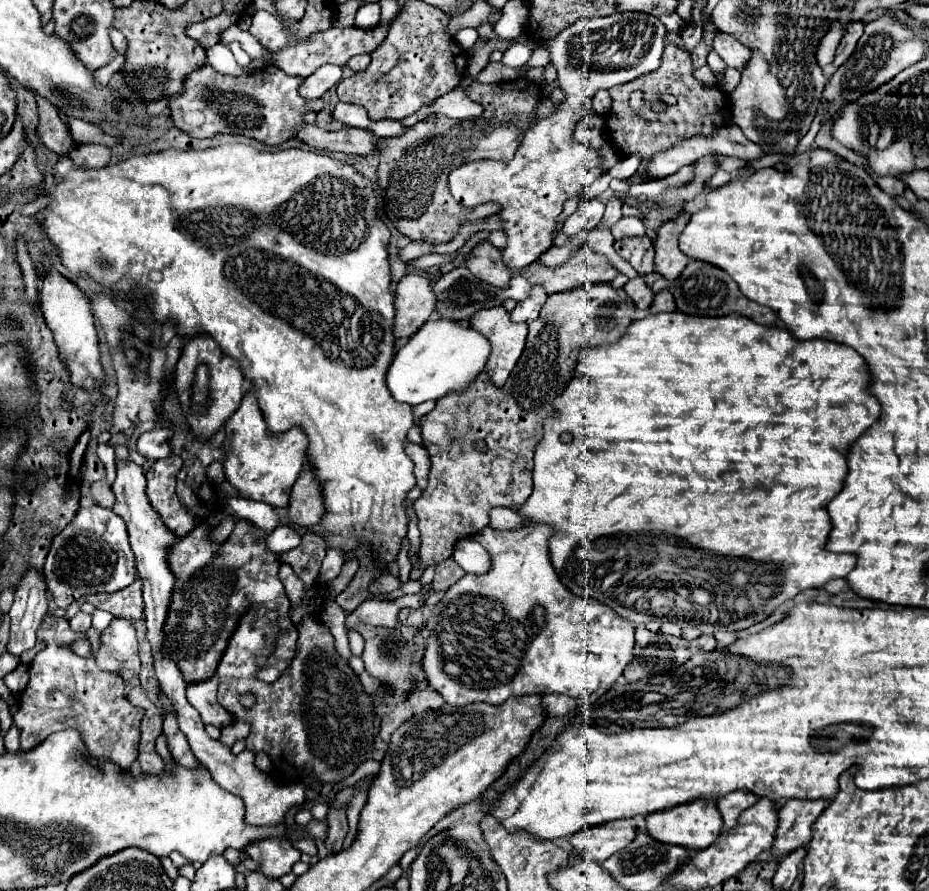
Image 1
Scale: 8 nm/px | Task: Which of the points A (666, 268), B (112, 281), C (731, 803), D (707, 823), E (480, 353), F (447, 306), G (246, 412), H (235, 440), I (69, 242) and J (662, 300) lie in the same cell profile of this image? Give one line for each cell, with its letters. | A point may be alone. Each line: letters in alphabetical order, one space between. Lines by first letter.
A
B I
C
D
E
F
G H
J

